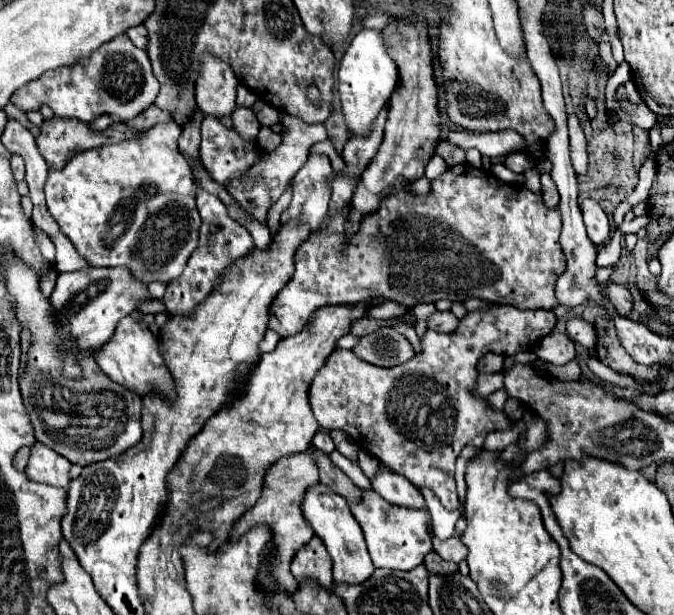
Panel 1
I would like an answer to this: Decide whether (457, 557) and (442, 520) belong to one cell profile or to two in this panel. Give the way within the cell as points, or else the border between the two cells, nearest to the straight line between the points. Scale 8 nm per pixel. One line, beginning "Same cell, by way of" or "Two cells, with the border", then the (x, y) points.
Two cells, with the border (433, 535), (439, 541), (447, 540), (450, 536), (455, 535)

